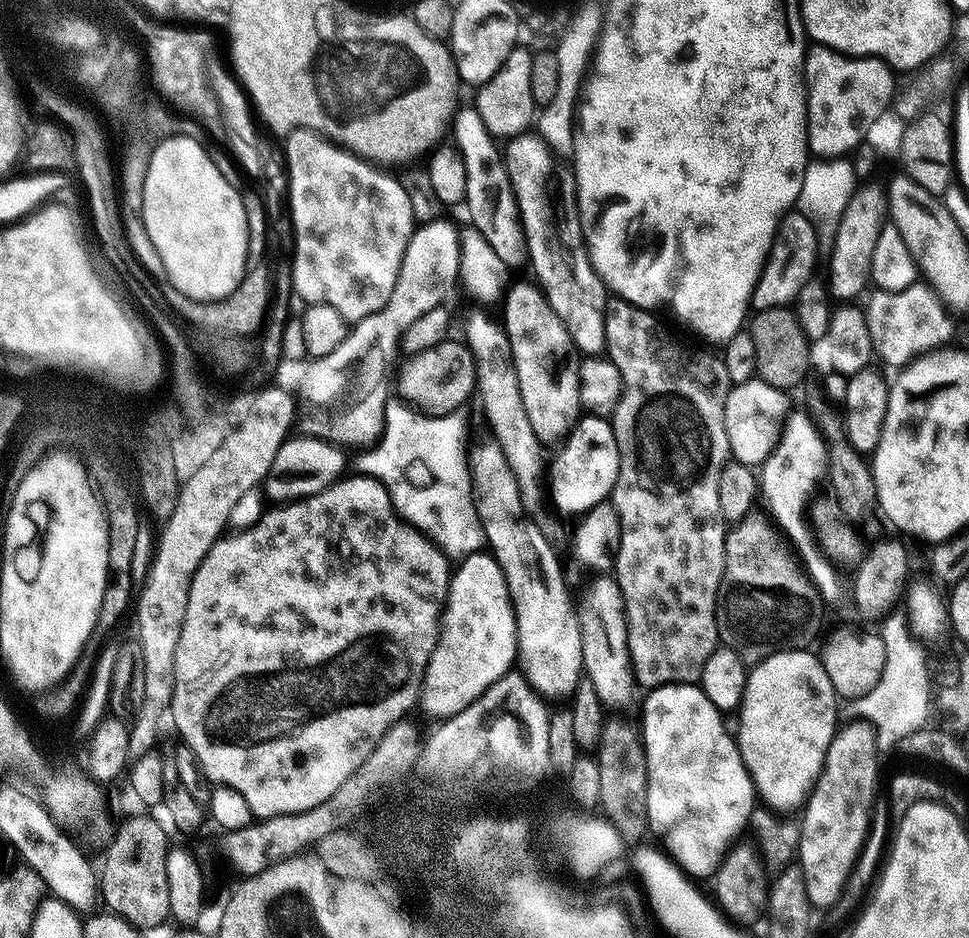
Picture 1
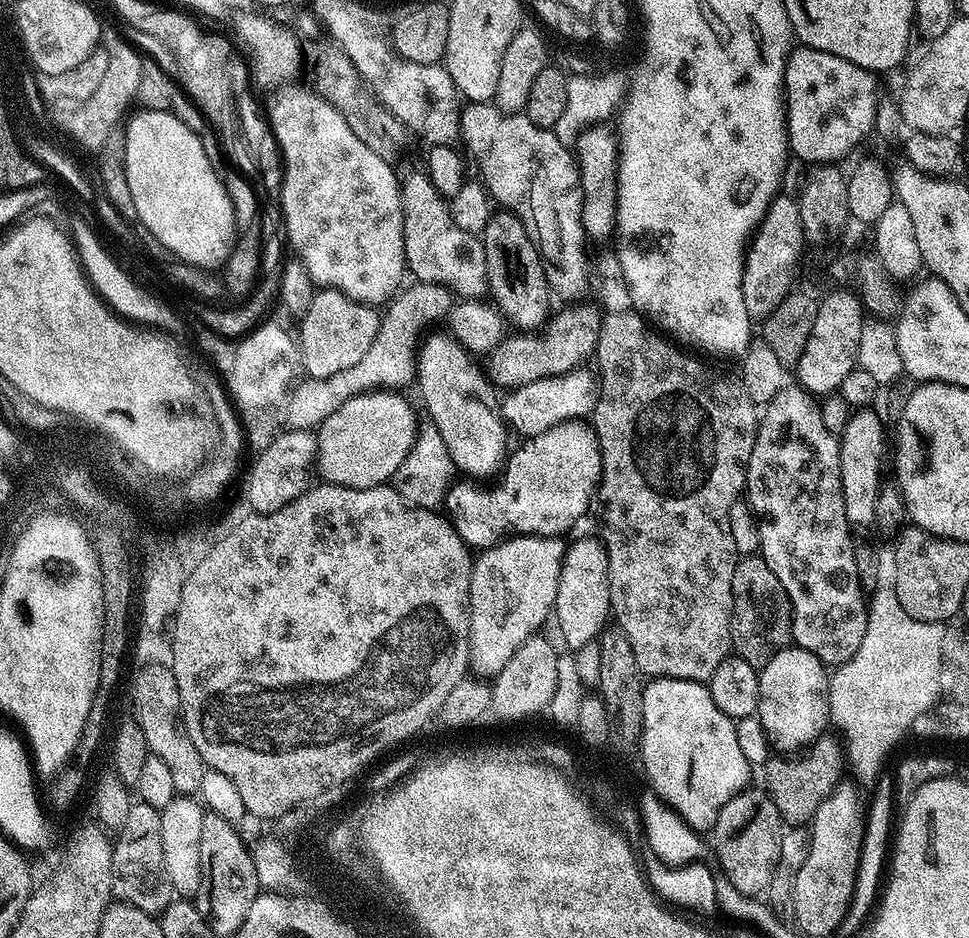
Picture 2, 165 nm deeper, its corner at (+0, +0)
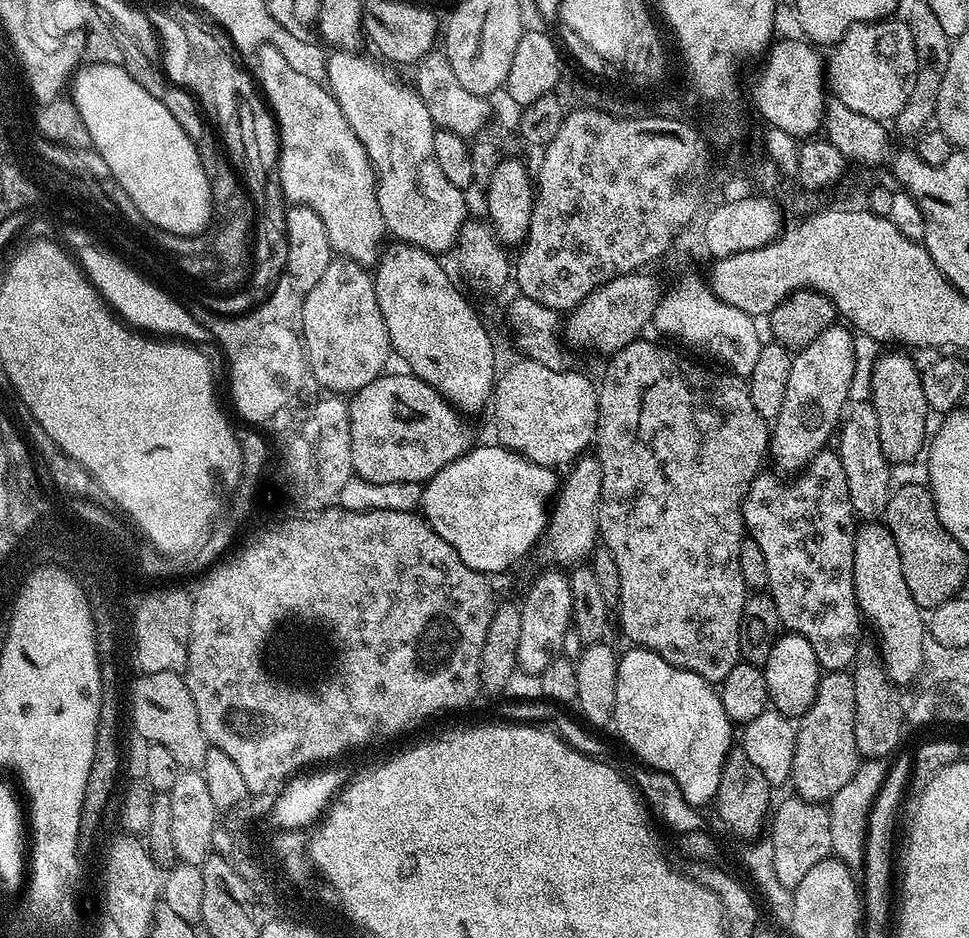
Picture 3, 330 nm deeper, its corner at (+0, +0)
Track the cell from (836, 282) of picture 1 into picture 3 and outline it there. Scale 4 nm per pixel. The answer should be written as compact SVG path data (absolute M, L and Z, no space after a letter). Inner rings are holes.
M840 327L822 330L822 334L818 334L818 338L810 342L810 346L799 349L792 357L790 382L786 382L786 402L782 402L782 410L770 428L770 460L781 468L781 473L792 474L803 469L827 445L828 439L841 423L842 413L849 403L848 391L851 390L852 379L856 376L856 344L852 341L853 333L847 327Z

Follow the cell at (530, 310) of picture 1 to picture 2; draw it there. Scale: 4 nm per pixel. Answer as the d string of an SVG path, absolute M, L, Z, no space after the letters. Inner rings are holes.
M507 210L493 211L482 233L486 250L488 292L497 308L520 330L536 330L549 319L548 296L550 289L544 273L544 261L526 226Z

